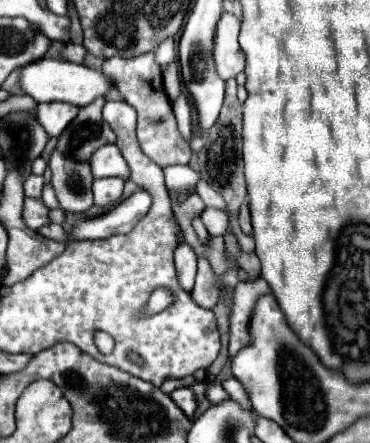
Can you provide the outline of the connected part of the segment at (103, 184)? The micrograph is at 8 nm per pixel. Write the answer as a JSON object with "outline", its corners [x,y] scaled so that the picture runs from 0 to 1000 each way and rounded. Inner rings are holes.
{"outline":[[[270,402],[270,406],[254,406],[254,415],[249,415],[254,460],[286,465],[286,470],[314,465],[324,456],[330,424],[335,424],[335,406],[324,406],[324,402]]]}

